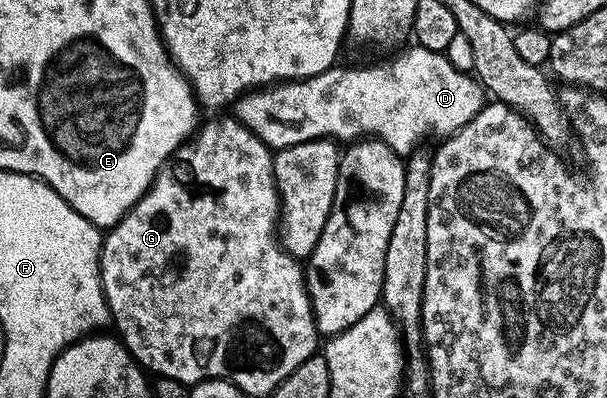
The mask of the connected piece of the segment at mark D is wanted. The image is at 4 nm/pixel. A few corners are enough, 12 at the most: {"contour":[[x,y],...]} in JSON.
{"contour":[[406,48],[242,93],[270,150],[372,135],[403,159],[487,103],[444,53]]}

